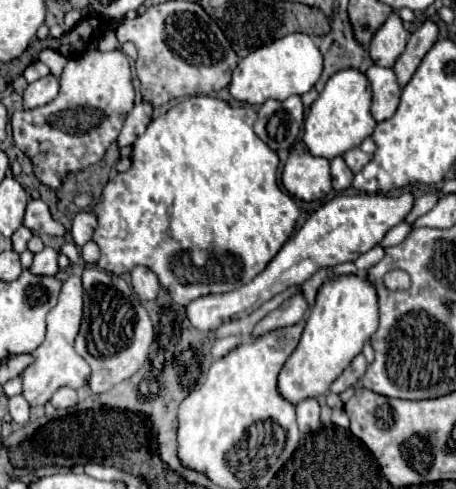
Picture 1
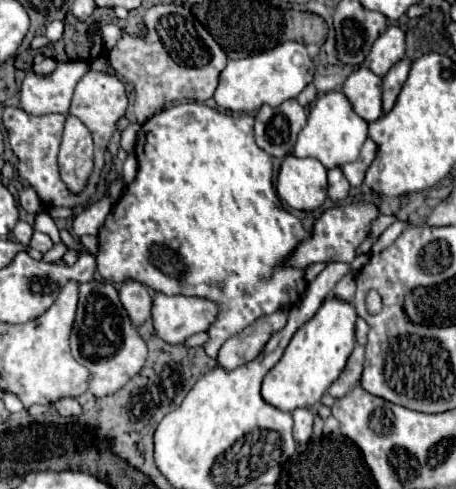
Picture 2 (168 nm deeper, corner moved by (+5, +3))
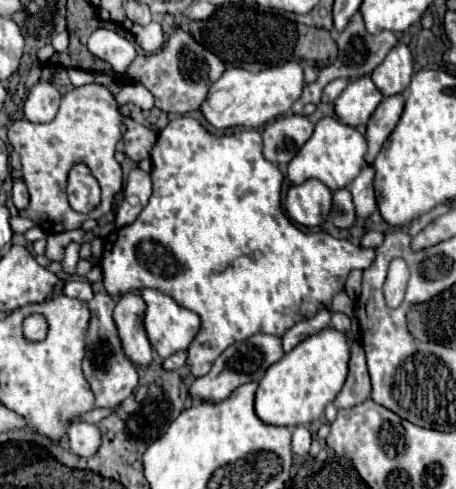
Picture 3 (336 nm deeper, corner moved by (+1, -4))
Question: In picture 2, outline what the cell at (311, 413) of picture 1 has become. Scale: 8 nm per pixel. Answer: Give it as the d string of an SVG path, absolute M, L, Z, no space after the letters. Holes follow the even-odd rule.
M297 408L291 412L295 418L295 426L293 426L293 436L299 444L307 444L307 440L311 438L313 432L313 410L311 408Z

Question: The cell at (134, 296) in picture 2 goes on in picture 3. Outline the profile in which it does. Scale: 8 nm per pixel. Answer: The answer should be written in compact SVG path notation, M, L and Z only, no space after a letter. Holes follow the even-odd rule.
M125 293L113 311L113 321L125 357L133 365L145 369L153 361L153 349L143 329L143 315L145 303L139 293Z

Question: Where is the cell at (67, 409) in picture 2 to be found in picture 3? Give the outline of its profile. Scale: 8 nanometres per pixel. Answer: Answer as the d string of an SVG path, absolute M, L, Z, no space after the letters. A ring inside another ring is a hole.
M75 421L69 427L69 443L71 443L71 453L79 457L93 457L97 449L101 447L101 433L97 425L85 423L85 421Z

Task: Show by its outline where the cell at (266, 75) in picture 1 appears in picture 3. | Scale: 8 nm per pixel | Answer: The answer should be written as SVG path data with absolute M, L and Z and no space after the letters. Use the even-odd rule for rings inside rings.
M289 61L279 67L249 73L241 67L228 67L225 73L209 87L209 95L201 105L201 113L215 129L247 127L257 129L291 111L291 105L303 91L303 69L297 61Z

